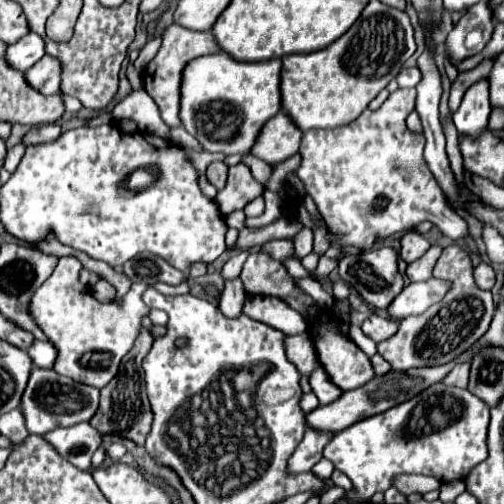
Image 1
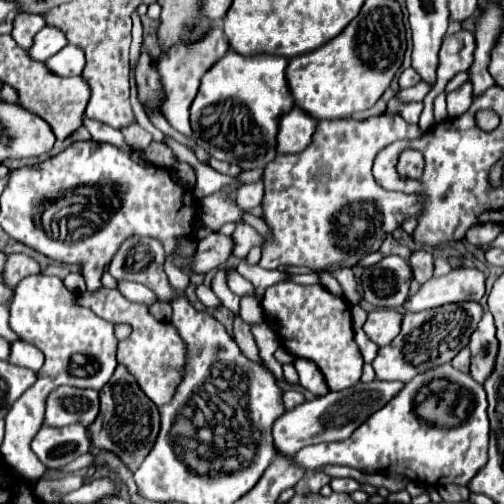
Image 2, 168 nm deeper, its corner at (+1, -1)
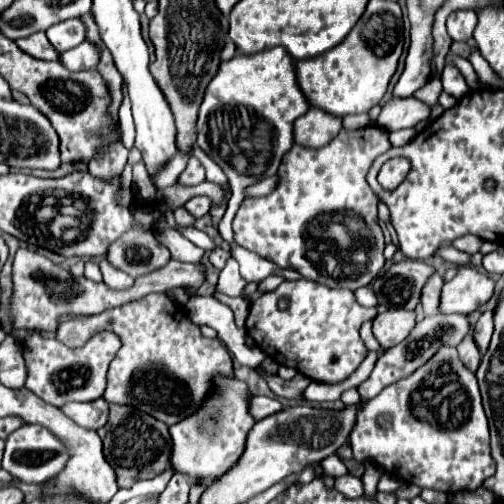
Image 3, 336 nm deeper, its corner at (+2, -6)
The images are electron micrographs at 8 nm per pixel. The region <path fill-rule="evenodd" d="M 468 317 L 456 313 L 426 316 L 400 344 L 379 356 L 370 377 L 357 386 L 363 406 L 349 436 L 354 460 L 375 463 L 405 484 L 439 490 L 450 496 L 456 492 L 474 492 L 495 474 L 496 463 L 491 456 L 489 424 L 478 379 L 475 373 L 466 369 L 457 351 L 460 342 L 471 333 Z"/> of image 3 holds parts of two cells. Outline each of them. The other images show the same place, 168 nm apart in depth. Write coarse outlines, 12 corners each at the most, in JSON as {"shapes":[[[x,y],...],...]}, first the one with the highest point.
{"shapes":[[[466,314],[426,316],[379,356],[361,401],[471,333]],[[457,347],[363,401],[354,460],[420,489],[496,471]]]}

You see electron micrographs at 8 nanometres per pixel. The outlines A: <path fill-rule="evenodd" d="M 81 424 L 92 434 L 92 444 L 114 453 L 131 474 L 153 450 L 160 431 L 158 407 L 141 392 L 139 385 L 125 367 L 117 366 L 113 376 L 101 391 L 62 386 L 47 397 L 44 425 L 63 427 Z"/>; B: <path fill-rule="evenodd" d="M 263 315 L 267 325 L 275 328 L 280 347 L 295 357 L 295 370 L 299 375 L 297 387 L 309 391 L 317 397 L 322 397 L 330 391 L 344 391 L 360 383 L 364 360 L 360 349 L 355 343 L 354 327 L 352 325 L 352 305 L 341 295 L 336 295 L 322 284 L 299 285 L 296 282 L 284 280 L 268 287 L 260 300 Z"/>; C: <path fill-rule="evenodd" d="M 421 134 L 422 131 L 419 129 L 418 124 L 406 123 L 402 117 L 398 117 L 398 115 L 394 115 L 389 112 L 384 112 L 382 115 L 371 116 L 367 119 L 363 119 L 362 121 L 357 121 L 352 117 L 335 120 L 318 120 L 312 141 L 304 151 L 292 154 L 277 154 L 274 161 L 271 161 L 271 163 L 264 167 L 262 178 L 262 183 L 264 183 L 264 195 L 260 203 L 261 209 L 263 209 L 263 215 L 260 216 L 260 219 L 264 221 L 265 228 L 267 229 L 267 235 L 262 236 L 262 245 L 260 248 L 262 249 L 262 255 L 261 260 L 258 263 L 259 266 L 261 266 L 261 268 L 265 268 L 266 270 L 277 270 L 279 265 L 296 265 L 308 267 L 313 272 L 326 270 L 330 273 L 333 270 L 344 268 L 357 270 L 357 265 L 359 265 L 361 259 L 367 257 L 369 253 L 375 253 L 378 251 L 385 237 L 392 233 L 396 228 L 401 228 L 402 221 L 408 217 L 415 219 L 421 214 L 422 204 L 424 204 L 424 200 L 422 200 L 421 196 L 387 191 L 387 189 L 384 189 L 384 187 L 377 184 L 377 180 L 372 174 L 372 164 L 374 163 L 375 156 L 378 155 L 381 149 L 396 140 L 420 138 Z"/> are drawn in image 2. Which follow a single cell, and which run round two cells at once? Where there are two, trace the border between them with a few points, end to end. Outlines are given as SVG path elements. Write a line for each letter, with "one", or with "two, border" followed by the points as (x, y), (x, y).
A: two, border (99, 392), (98, 413), (93, 422), (86, 428)
B: two, border (295, 358), (302, 357), (310, 360), (319, 369), (323, 375), (324, 382), (330, 390)
C: one

